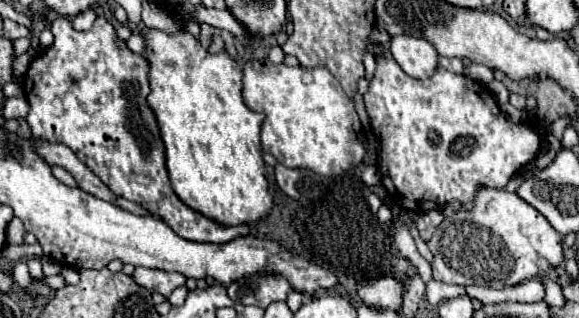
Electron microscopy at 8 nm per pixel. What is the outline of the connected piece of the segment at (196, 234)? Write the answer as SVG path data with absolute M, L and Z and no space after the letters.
M59 16L51 32L55 44L33 60L23 82L31 104L27 122L33 136L69 146L117 196L155 212L185 240L225 244L237 236L249 236L249 224L223 226L191 210L173 192L157 120L145 100L149 94L147 60L127 50L103 16L89 32L77 32L69 18Z

